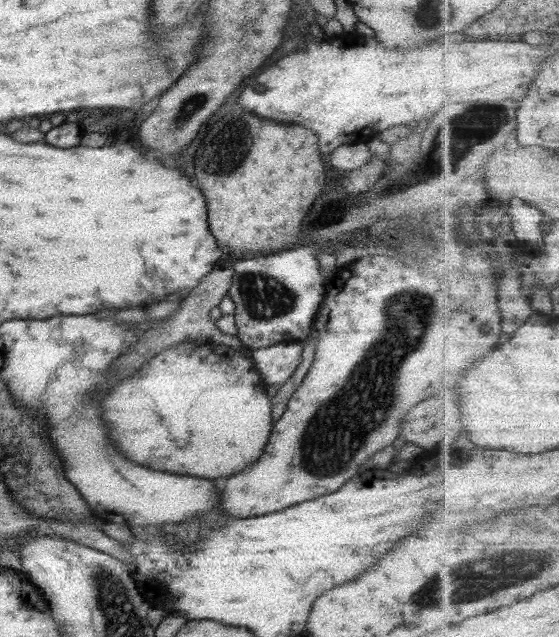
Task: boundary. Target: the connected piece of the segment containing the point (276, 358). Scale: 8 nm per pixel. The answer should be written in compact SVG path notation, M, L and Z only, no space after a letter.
M303 342L277 343L249 351L254 368L267 386L281 386L301 362Z

